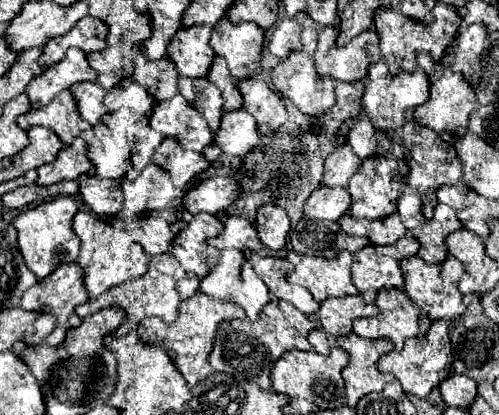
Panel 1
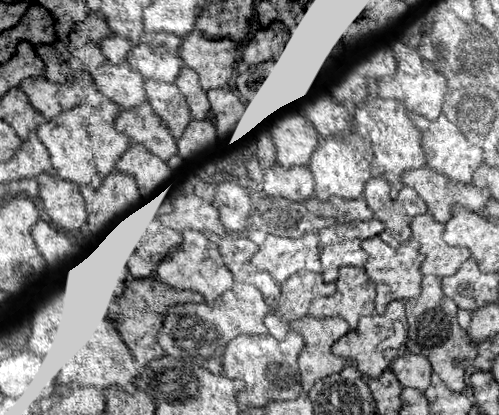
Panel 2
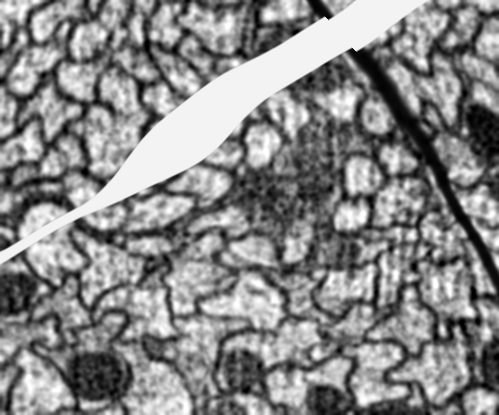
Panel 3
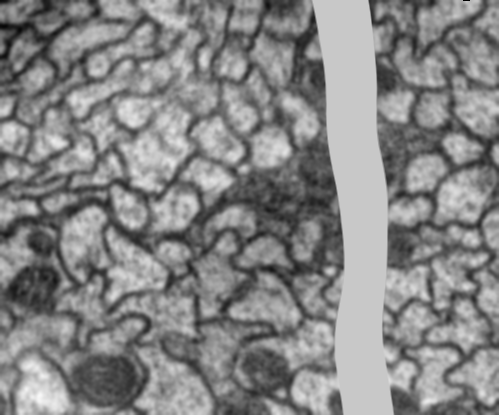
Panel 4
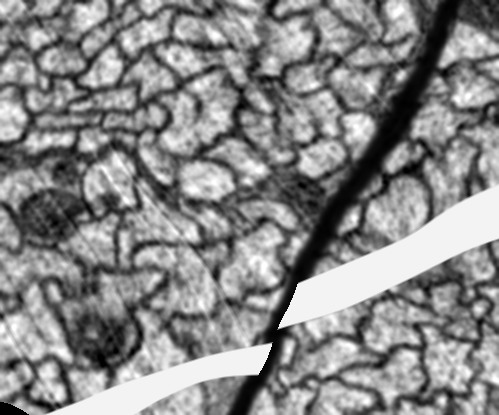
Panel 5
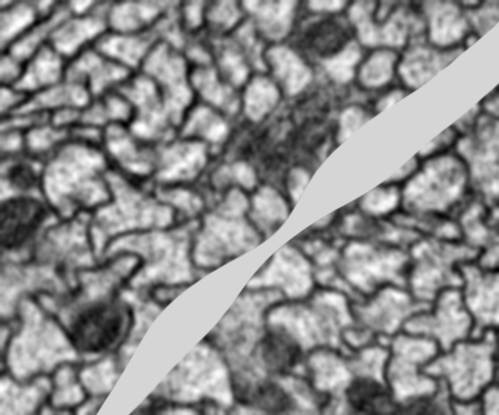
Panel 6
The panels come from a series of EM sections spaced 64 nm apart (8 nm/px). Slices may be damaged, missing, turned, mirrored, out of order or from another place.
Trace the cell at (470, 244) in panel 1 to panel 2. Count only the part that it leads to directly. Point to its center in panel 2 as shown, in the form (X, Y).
(440, 260)

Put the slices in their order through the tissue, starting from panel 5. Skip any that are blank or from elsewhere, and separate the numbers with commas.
5, 6, 3, 4, 2, 1

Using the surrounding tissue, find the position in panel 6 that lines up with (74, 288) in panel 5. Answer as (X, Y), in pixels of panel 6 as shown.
(64, 295)

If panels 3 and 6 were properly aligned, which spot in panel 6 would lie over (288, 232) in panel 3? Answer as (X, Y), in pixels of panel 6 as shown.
(289, 180)

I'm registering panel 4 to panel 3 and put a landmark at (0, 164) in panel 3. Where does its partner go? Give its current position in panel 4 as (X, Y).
(55, 172)

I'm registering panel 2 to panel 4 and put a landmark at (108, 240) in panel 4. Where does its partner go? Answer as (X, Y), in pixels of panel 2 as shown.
(41, 244)

